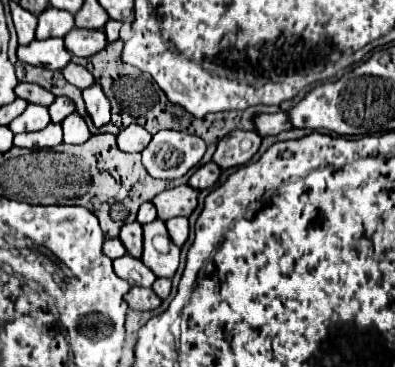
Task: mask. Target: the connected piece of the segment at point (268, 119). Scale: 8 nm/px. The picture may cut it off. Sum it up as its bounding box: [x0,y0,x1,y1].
[255,112,291,138]

